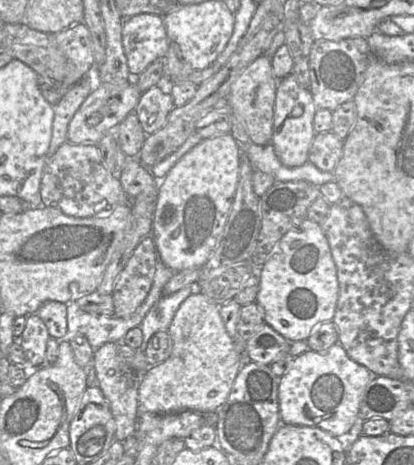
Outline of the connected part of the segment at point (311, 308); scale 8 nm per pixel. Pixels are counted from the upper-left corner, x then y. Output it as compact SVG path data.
M306 218L300 226L281 238L268 260L260 267L259 287L256 303L263 310L265 323L289 342L307 340L318 325L333 320L339 297L337 267L319 223Z

